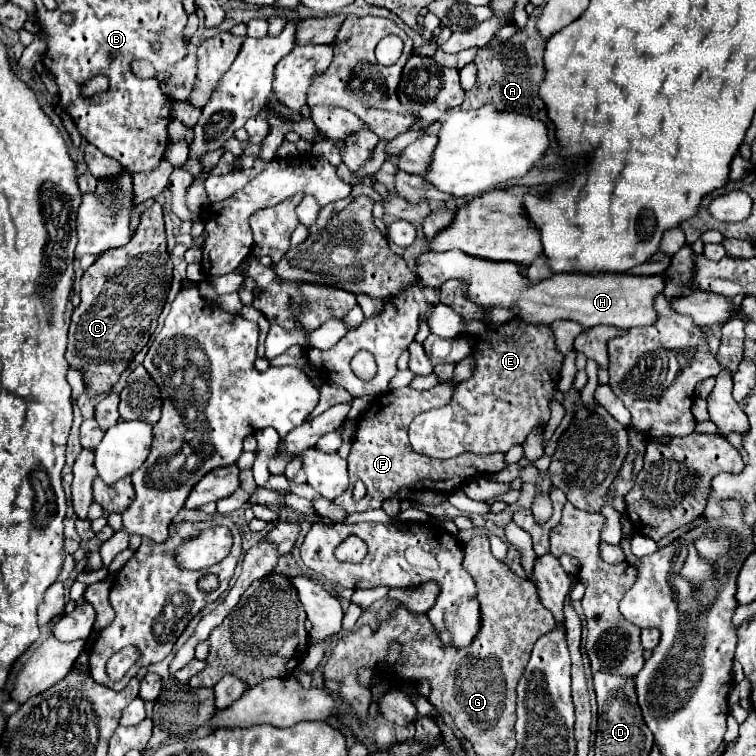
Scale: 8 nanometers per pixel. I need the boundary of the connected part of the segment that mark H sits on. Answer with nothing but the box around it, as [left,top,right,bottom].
[418,252,666,328]

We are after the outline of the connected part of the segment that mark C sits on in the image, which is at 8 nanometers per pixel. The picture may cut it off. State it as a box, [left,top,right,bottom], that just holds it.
[66,202,172,398]

